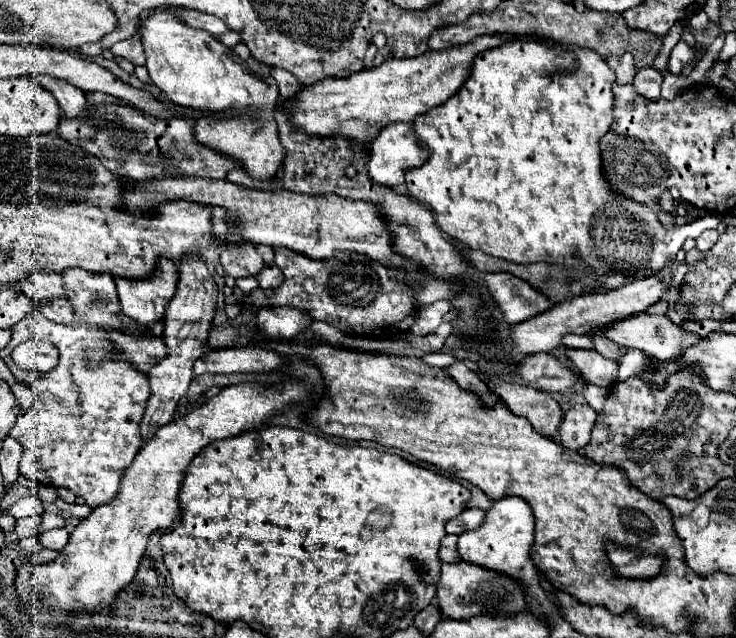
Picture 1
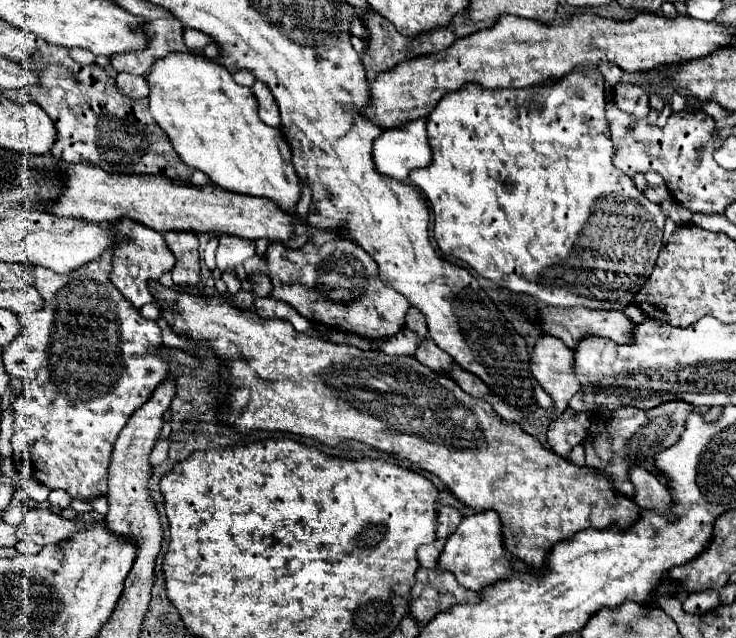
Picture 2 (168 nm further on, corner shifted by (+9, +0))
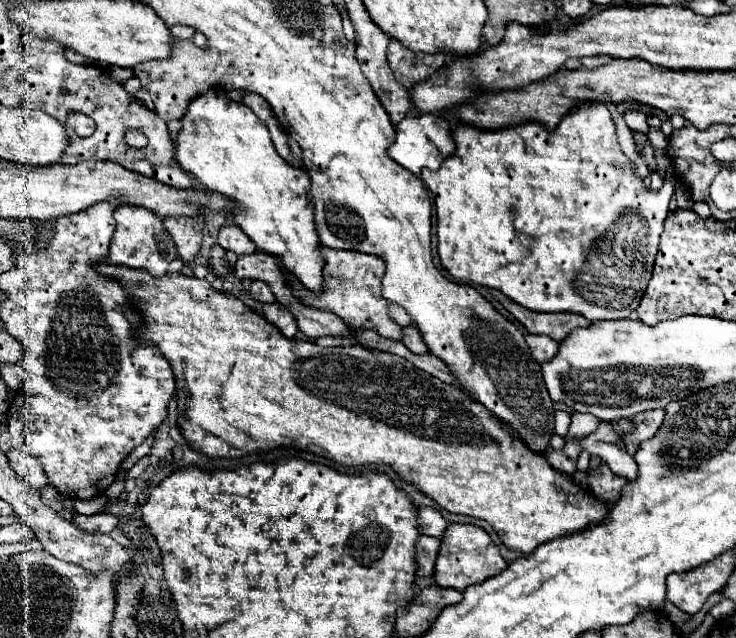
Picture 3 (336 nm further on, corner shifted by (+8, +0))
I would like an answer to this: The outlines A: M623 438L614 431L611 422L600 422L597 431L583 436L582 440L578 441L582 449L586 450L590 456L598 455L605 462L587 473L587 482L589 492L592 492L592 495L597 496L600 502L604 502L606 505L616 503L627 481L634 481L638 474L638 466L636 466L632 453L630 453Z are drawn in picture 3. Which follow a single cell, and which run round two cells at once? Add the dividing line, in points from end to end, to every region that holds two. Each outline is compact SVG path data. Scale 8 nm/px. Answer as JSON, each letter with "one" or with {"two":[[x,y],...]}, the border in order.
{"A":{"two":[[604,464],[616,474],[627,480]]}}

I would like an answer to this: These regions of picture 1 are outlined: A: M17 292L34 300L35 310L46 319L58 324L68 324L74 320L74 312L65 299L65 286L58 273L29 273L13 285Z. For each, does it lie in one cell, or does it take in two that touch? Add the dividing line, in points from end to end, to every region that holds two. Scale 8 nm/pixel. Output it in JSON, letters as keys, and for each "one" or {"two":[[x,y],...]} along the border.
{"A":{"two":[[64,298],[55,297],[34,300]]}}

